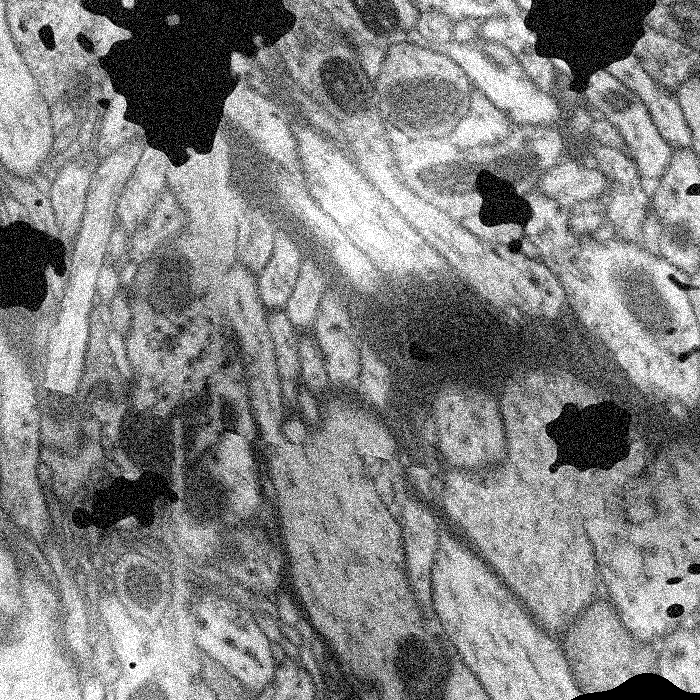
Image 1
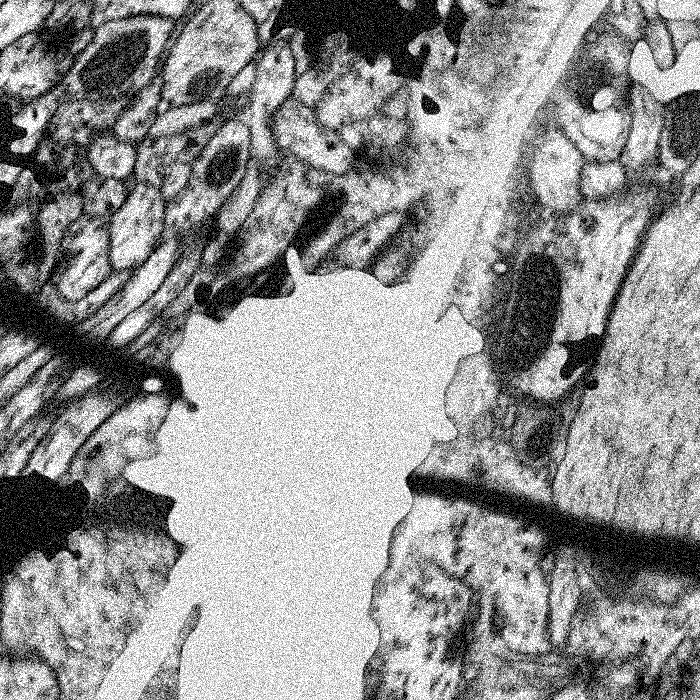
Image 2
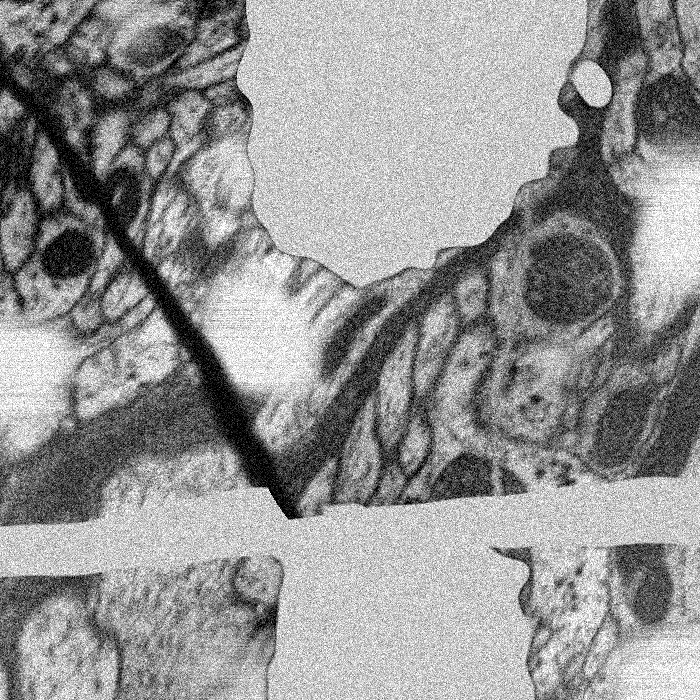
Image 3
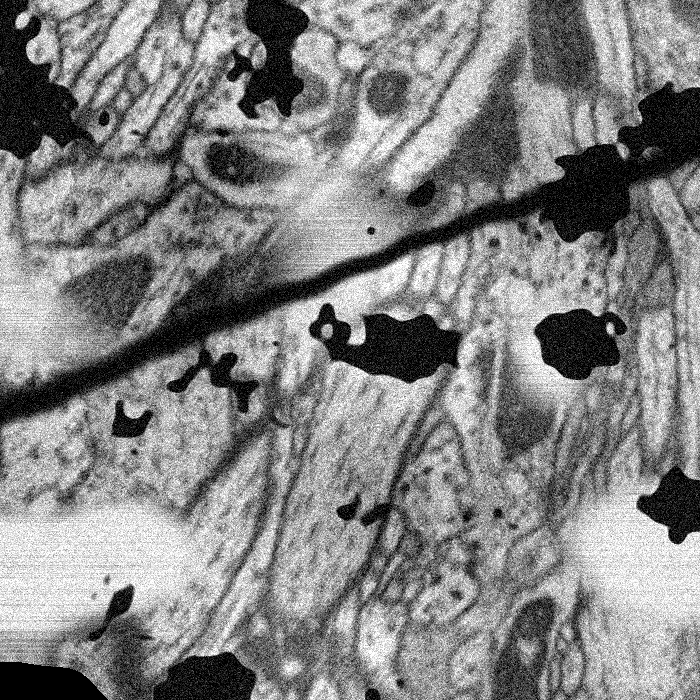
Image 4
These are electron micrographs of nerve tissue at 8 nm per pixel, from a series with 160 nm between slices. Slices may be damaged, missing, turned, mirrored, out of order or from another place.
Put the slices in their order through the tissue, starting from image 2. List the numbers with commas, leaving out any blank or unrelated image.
2, 3, 1, 4

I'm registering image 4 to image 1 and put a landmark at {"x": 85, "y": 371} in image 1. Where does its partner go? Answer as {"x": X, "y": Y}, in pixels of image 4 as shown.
{"x": 631, "y": 342}

